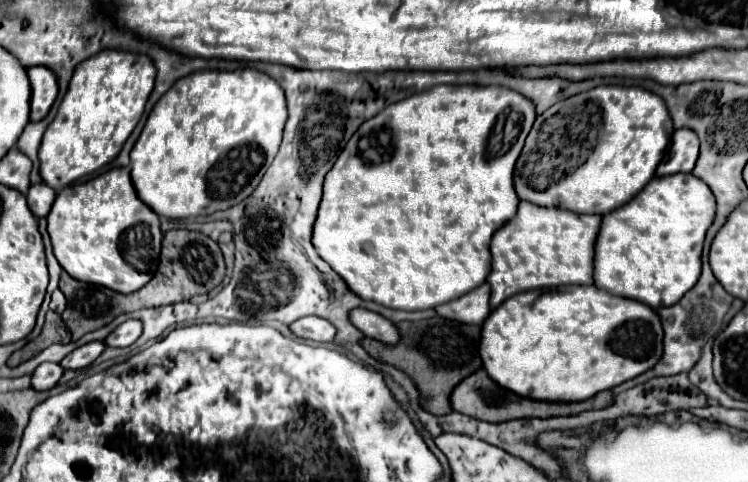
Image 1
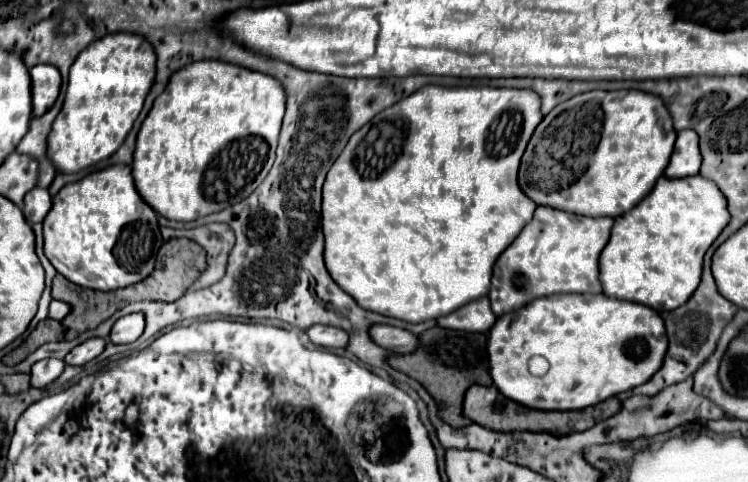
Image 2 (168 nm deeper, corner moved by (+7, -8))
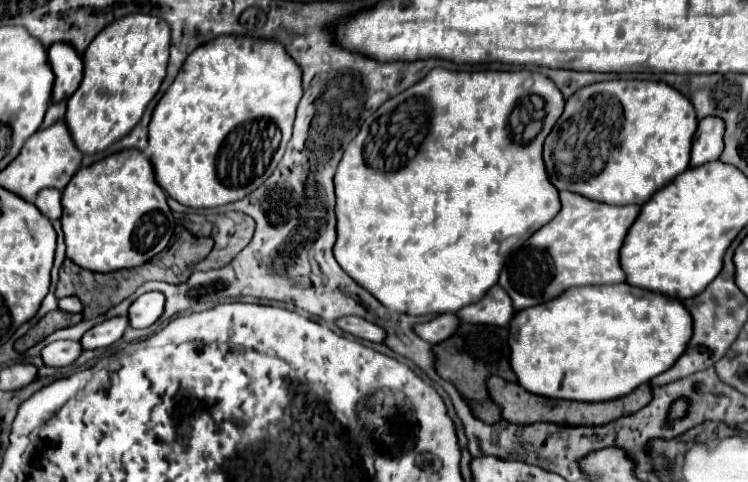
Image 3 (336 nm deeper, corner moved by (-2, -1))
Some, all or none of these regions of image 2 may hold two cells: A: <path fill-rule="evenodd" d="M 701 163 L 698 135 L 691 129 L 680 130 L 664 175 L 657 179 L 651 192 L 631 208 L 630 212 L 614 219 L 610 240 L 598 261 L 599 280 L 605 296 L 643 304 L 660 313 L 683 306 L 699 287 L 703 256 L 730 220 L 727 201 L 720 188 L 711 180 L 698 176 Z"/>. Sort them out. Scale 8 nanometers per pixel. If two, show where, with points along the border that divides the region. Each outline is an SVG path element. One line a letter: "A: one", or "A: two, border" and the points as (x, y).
A: two, border (663, 175), (671, 178), (697, 175)

